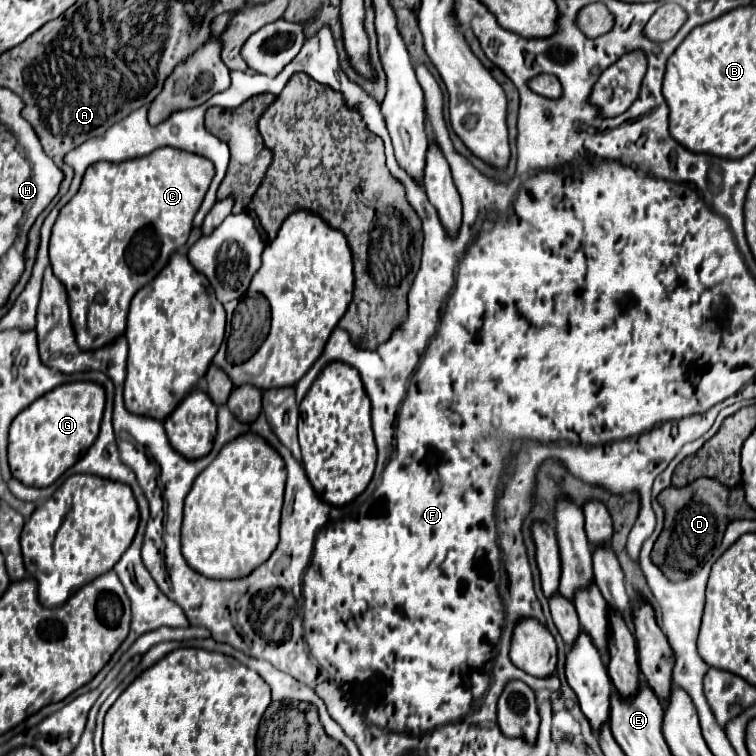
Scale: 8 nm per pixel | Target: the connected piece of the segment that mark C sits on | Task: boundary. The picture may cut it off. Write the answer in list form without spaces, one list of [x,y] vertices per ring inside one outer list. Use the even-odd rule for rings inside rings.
[[[158,148],[156,152],[150,152],[148,156],[140,156],[136,160],[124,160],[120,164],[112,164],[112,162],[96,162],[92,166],[88,166],[80,190],[78,194],[60,210],[56,224],[52,228],[52,238],[50,238],[50,264],[54,274],[60,278],[60,282],[68,288],[68,300],[70,300],[70,314],[72,314],[72,326],[76,332],[76,342],[82,350],[96,350],[102,348],[104,344],[112,342],[114,338],[122,336],[126,330],[126,316],[128,316],[128,306],[132,296],[146,286],[170,260],[170,256],[180,250],[186,240],[188,234],[192,230],[192,216],[196,216],[196,208],[200,208],[200,200],[204,200],[204,194],[208,190],[208,184],[212,182],[212,162],[204,160],[202,156],[192,156],[192,152],[180,152],[180,148]]]

